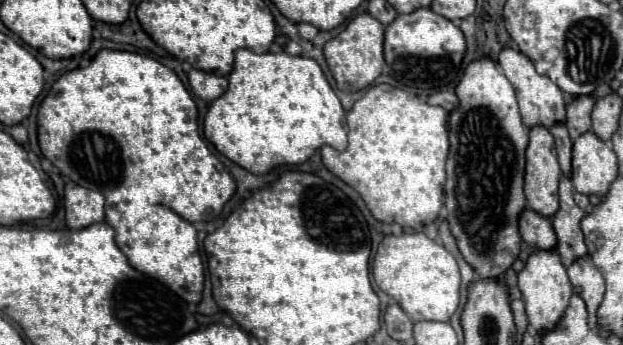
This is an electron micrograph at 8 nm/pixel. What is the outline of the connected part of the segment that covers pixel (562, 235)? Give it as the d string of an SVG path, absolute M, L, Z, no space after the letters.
M562 174L560 178L560 208L552 216L552 226L556 232L556 250L568 266L580 256L586 256L586 246L584 246L584 236L580 230L580 220L586 216L584 210L576 206L572 200L572 180Z

